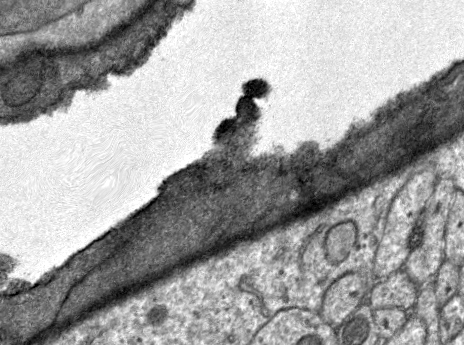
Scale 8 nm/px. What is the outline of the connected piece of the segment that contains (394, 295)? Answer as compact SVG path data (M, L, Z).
M404 269L382 280L376 280L369 291L367 302L373 310L400 308L411 311L416 303L420 287L412 281Z

